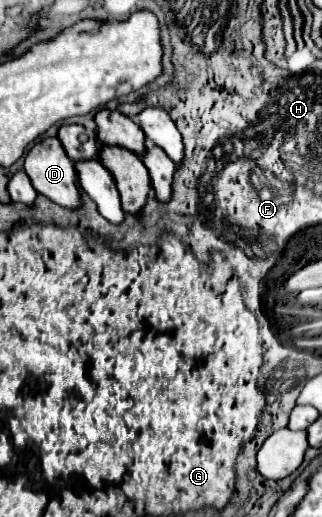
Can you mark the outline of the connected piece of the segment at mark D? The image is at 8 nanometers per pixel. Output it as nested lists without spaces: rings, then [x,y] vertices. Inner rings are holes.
[[[46,138],[38,144],[32,146],[32,150],[26,154],[24,158],[24,170],[26,174],[30,176],[34,188],[48,196],[50,200],[54,200],[56,204],[60,206],[66,206],[66,208],[80,208],[84,202],[82,202],[82,194],[80,194],[80,188],[78,188],[78,176],[76,176],[76,162],[68,158],[68,154],[64,152],[62,144],[58,138]]]

